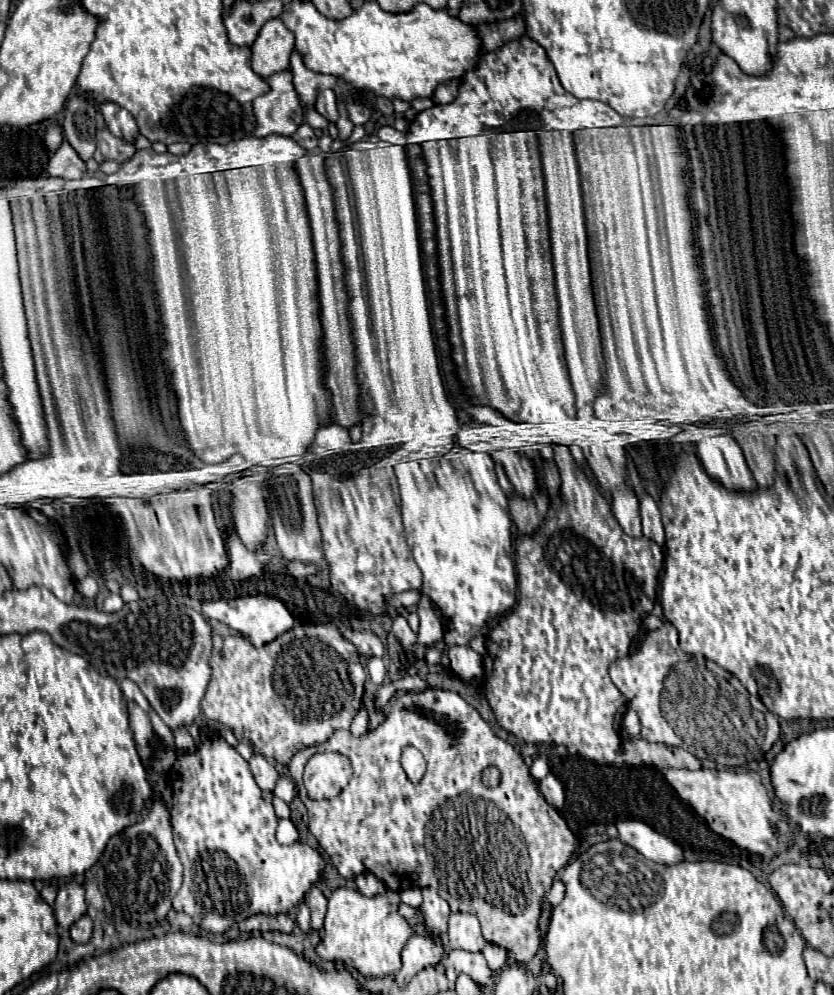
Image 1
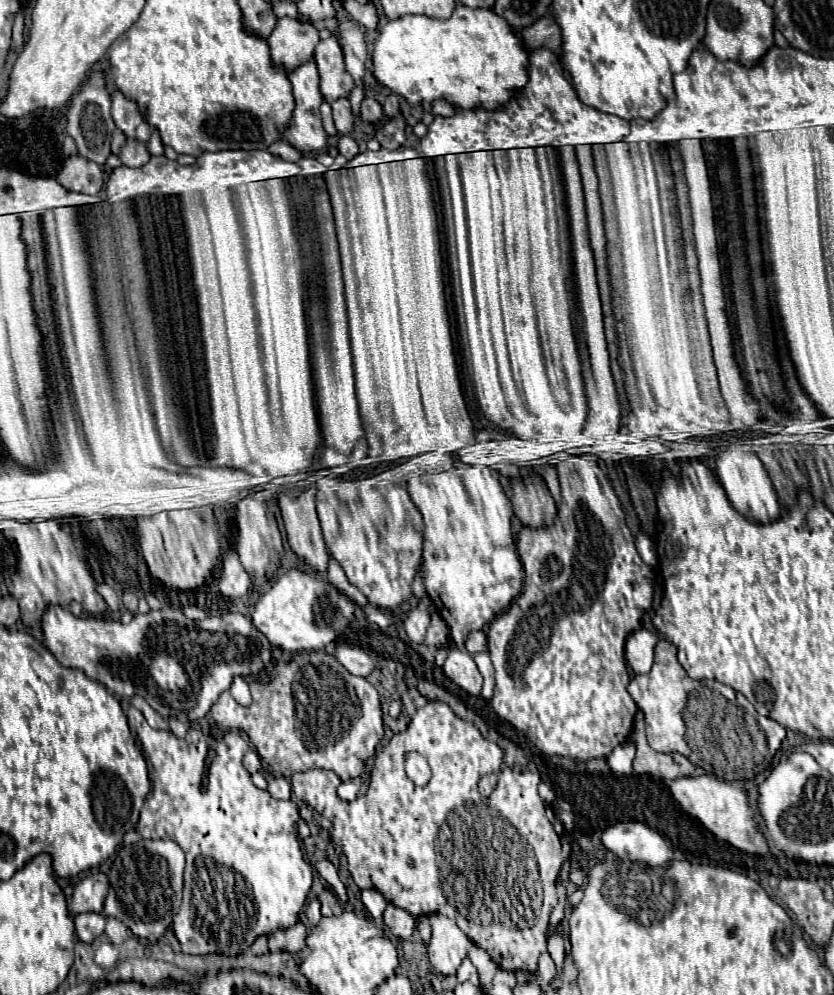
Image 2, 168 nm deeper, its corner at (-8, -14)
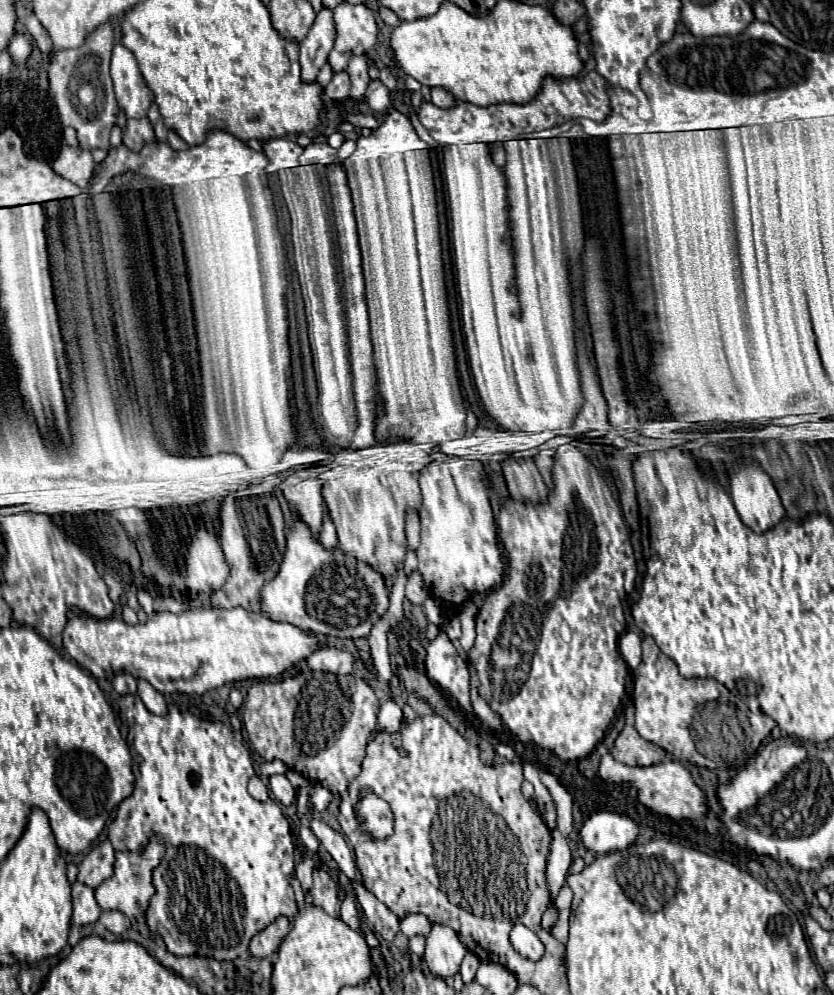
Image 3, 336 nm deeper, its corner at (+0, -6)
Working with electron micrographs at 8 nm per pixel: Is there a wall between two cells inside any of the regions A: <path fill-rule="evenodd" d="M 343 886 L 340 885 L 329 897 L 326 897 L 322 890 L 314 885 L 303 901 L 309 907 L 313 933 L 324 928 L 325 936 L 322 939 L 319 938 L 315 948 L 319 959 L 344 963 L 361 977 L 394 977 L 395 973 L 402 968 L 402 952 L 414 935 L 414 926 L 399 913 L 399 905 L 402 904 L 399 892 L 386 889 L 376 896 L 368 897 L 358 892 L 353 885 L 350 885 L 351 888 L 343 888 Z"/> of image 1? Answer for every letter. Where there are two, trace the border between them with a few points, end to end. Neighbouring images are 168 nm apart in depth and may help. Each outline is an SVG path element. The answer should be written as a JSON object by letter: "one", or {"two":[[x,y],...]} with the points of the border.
{"A":{"two":[[328,897],[323,920],[324,927]]}}

